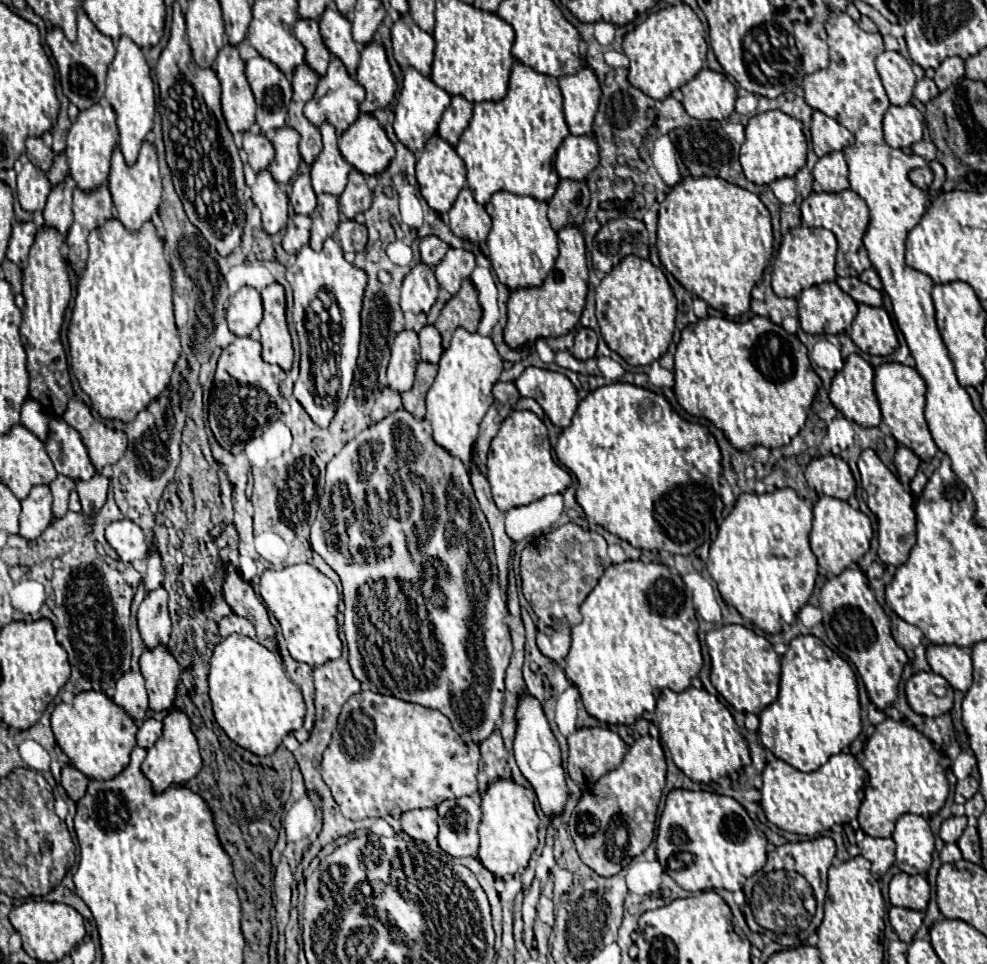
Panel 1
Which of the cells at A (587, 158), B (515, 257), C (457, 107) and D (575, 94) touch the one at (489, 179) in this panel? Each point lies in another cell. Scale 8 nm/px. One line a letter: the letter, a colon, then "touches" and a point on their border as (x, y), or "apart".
A: touches (555, 158)
B: touches (515, 195)
C: touches (466, 127)
D: touches (562, 106)

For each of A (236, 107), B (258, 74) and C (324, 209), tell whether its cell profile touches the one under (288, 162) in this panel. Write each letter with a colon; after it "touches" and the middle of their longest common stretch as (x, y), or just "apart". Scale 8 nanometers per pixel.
A: apart
B: touches (277, 128)
C: apart

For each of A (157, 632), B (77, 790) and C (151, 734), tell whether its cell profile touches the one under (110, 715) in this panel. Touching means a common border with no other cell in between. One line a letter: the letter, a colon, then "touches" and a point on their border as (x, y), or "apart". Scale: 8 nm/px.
A: apart
B: touches (79, 771)
C: touches (135, 736)

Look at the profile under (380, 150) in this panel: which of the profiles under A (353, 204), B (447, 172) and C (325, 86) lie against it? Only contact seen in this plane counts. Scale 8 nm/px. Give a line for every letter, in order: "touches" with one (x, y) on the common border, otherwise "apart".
A: touches (360, 172)
B: apart
C: touches (350, 125)

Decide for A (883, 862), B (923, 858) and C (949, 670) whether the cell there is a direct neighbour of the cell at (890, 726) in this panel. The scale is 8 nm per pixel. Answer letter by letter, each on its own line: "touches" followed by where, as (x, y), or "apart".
A: touches (878, 837)
B: touches (908, 813)
C: apart

